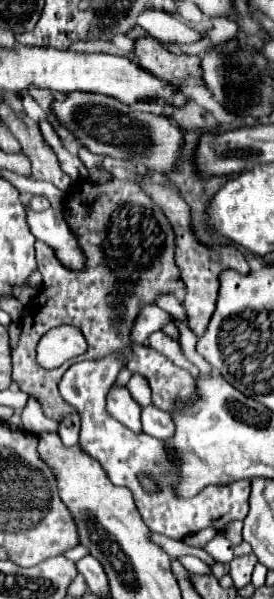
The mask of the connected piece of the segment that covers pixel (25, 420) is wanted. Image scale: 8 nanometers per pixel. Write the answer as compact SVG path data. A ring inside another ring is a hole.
M31 398L29 404L25 406L21 414L21 420L25 432L33 432L33 434L39 434L39 432L45 432L45 430L57 432L57 422L49 420L43 414L43 408L39 408L39 402L35 398Z

